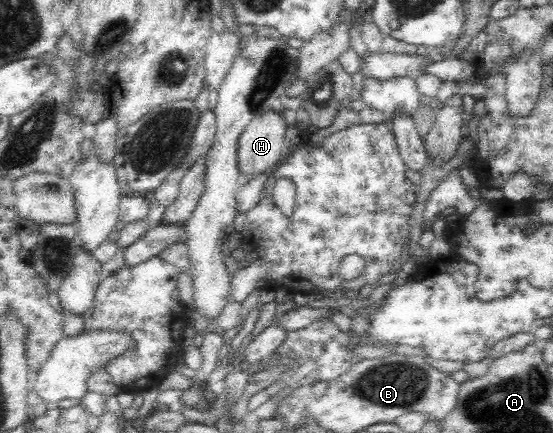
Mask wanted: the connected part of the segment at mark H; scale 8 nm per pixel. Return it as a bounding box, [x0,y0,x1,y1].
[238,110,290,173]

